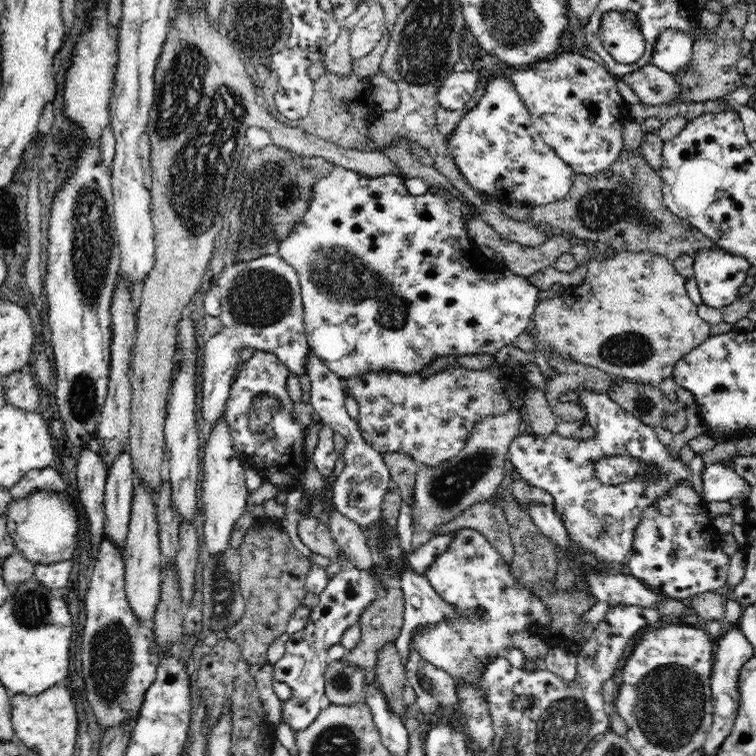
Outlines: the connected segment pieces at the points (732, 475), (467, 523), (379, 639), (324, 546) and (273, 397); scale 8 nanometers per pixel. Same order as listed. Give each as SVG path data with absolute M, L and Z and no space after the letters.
M724 463L705 464L702 470L702 491L706 502L730 501L738 498L747 502L750 484L734 471L734 467Z
M488 500L471 506L454 520L440 526L435 531L435 536L450 534L464 528L480 532L508 563L513 560L514 548L509 536L507 517L496 503Z
M399 579L390 580L389 587L385 594L376 598L374 602L370 602L368 608L364 608L364 612L362 612L362 616L360 616L360 620L358 620L358 626L361 630L360 643L356 648L350 650L348 655L341 658L341 660L347 662L350 666L357 666L357 668L362 668L366 672L374 669L377 663L378 650L384 647L388 642L395 642L401 634L405 600L403 590L398 584L398 580Z
M303 516L298 524L298 537L312 553L321 554L337 562L341 554L326 521Z
M254 350L255 353L250 359L241 362L240 370L236 372L229 397L226 403L224 418L230 427L232 444L236 451L244 454L245 462L252 466L264 481L282 486L286 492L289 487L299 482L304 468L306 468L306 427L294 419L294 401L290 398L290 393L286 389L286 380L290 371L280 359L271 352Z

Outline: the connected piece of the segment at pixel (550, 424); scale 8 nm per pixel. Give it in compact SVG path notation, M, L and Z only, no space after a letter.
M531 387L524 394L524 405L521 411L526 414L528 431L531 434L544 436L555 432L559 421L554 415L552 405L546 399L544 391L538 387Z

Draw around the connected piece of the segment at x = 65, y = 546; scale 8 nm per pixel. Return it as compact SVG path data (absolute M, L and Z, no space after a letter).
M34 491L28 498L13 500L8 506L7 531L15 548L34 564L54 564L72 560L78 546L78 512L64 491Z

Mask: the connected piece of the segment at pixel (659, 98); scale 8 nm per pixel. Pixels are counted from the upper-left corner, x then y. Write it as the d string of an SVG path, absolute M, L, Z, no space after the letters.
M651 63L621 76L620 80L624 81L638 95L640 103L646 106L669 106L683 92L670 73Z

